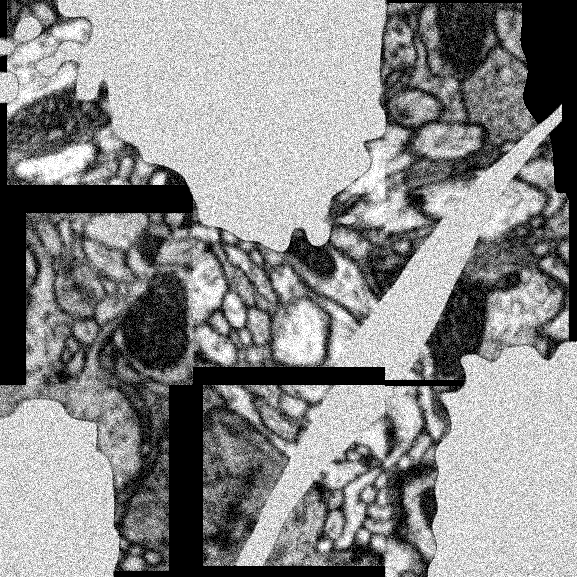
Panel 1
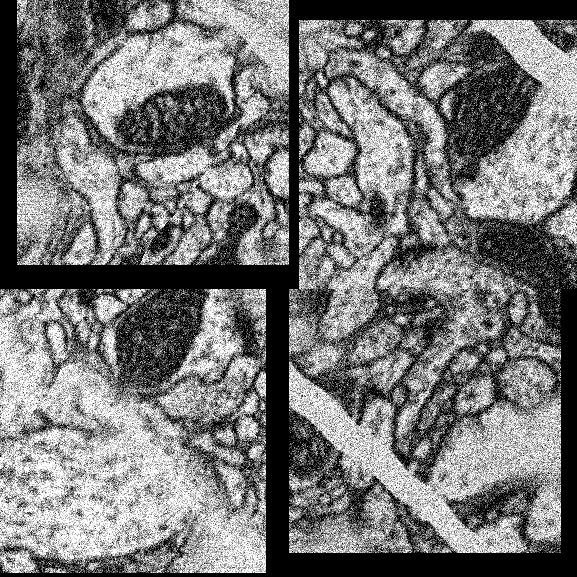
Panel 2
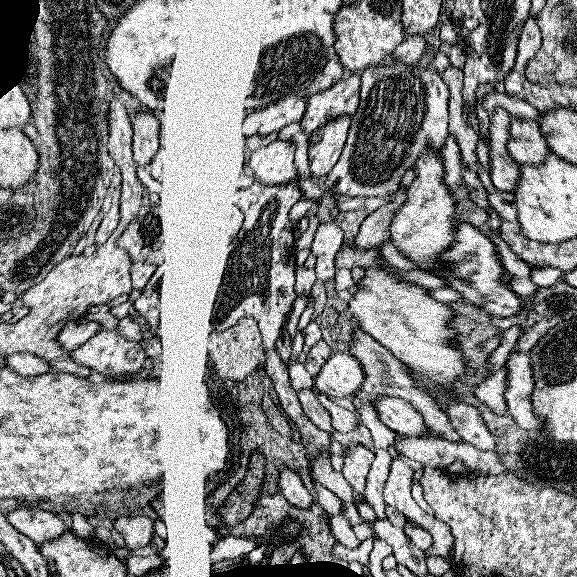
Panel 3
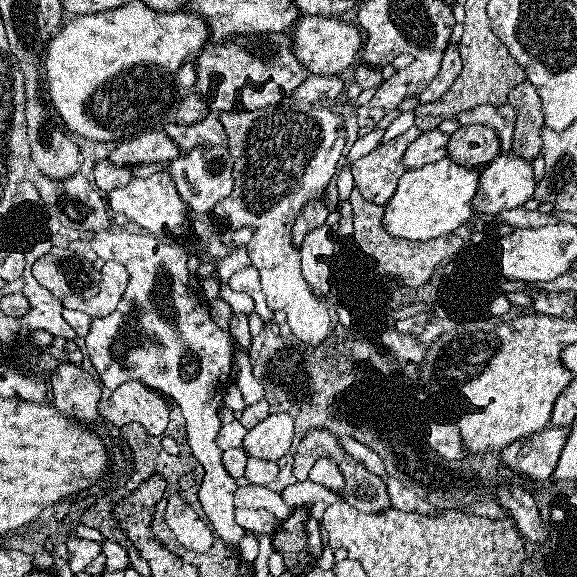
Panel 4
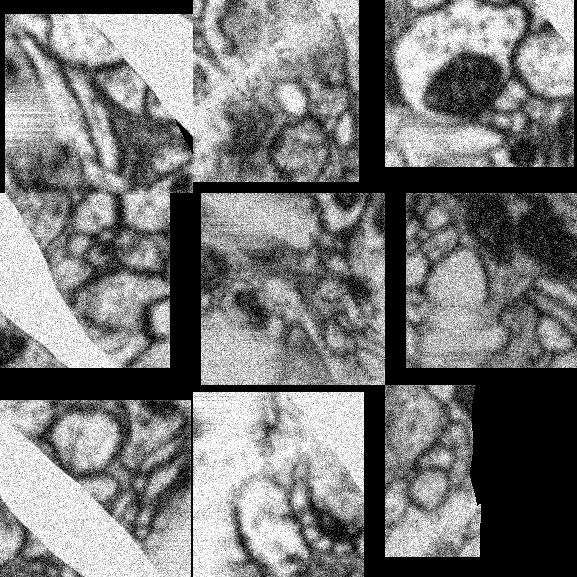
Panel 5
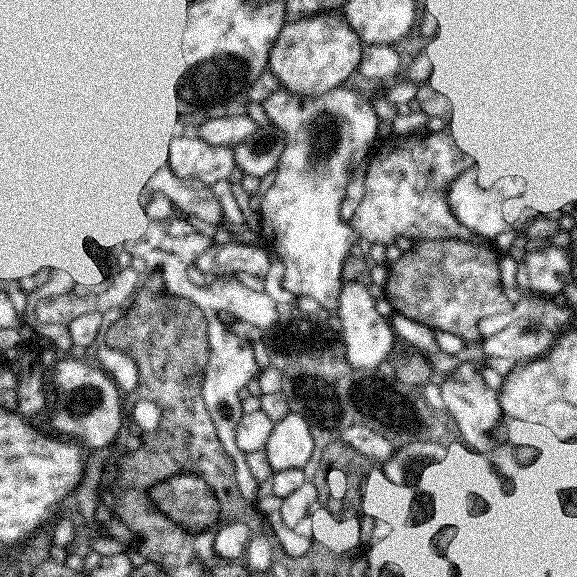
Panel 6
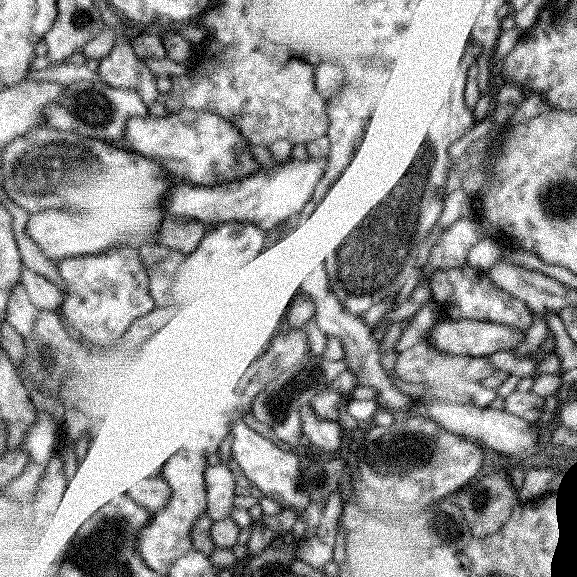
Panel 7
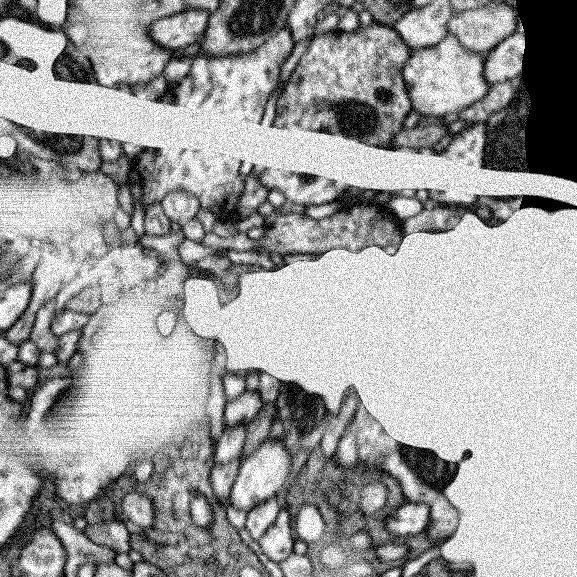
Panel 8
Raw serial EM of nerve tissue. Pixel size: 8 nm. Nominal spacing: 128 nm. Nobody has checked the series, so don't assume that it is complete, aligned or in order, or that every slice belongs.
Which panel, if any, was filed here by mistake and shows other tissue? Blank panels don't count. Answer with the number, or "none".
7

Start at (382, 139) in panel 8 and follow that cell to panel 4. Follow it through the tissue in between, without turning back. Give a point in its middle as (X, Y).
(376, 175)

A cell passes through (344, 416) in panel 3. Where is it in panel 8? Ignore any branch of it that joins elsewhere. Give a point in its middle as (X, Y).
(257, 523)

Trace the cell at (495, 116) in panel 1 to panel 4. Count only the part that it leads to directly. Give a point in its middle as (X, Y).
(527, 142)

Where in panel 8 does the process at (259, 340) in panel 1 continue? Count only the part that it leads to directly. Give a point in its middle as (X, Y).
(259, 431)

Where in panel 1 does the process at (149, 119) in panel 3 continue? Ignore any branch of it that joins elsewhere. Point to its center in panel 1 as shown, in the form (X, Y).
(48, 232)

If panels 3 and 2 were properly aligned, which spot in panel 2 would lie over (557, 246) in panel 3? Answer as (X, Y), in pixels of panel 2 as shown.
(476, 500)

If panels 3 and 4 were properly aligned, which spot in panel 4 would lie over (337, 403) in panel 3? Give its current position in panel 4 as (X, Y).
(267, 452)

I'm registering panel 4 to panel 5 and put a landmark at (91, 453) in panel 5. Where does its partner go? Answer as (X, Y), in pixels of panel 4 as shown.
(346, 51)

